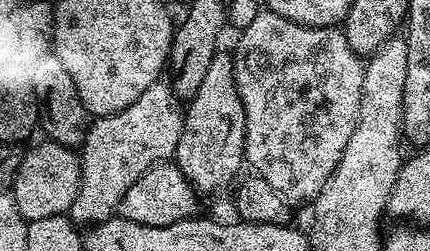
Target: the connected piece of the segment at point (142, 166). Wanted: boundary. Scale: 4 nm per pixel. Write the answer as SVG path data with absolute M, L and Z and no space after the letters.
M163 80L156 81L150 87L146 87L146 91L142 91L142 95L138 95L138 99L134 99L134 103L130 103L130 107L109 117L95 118L88 126L88 134L84 136L82 152L79 154L80 186L70 210L72 221L76 223L107 221L119 210L122 195L126 195L126 191L130 187L134 187L134 183L138 183L138 179L146 170L175 158L178 139L183 130L184 114L181 106L178 104L176 95L172 92L171 84L165 83Z

